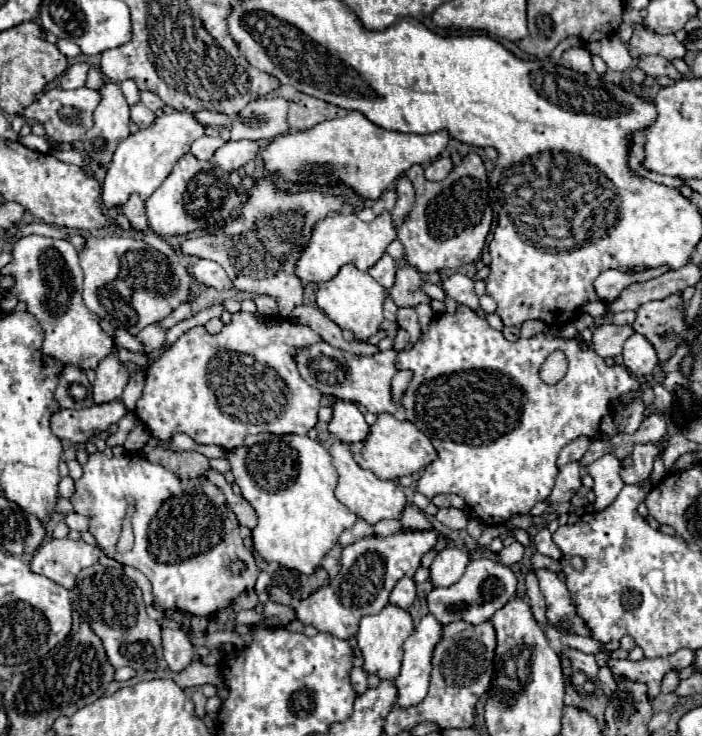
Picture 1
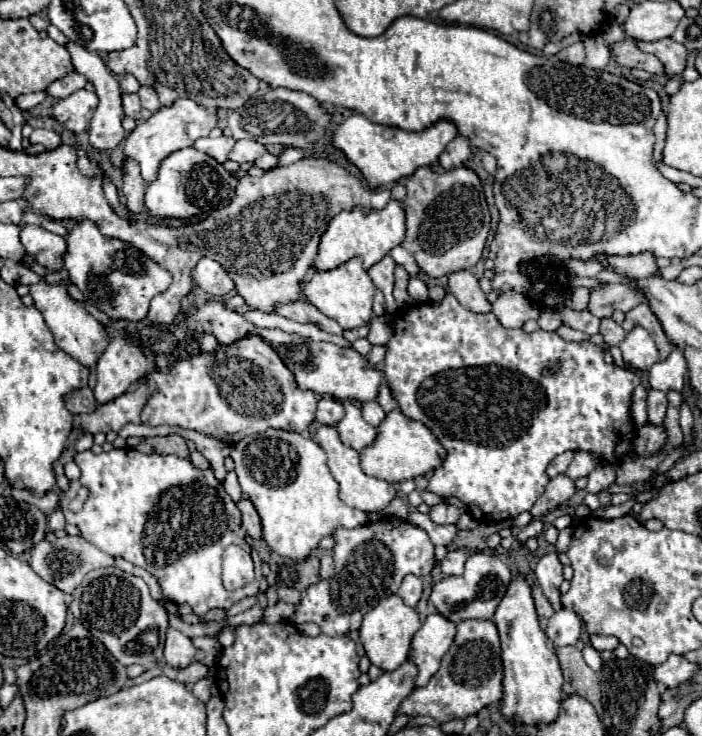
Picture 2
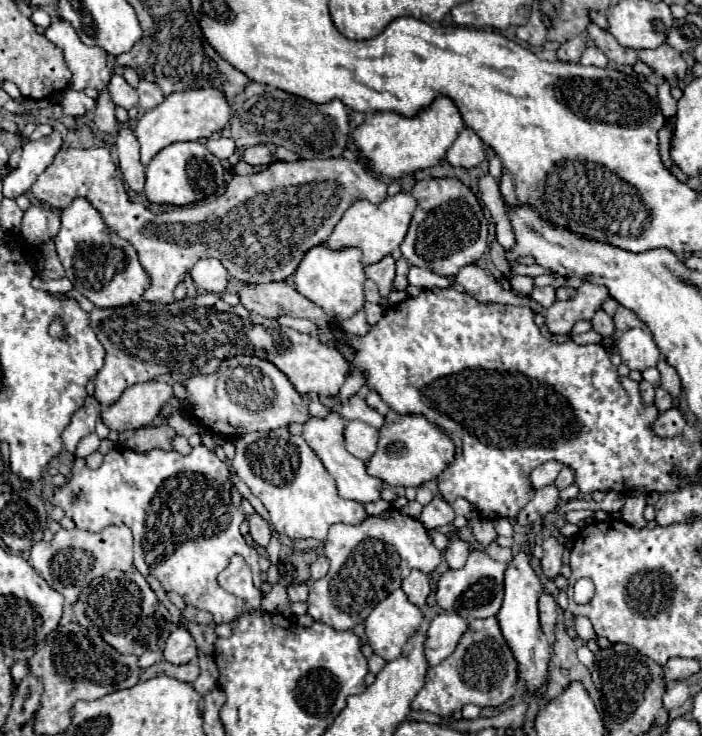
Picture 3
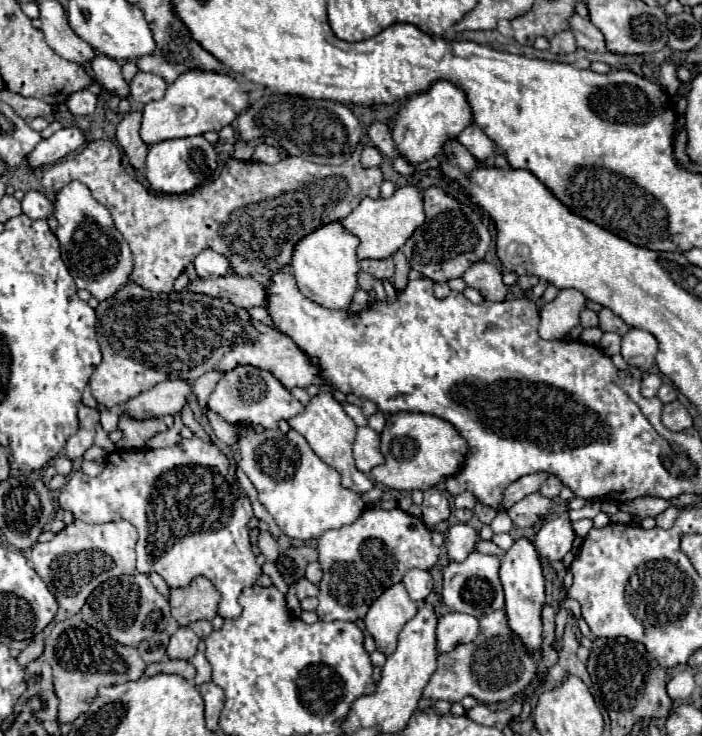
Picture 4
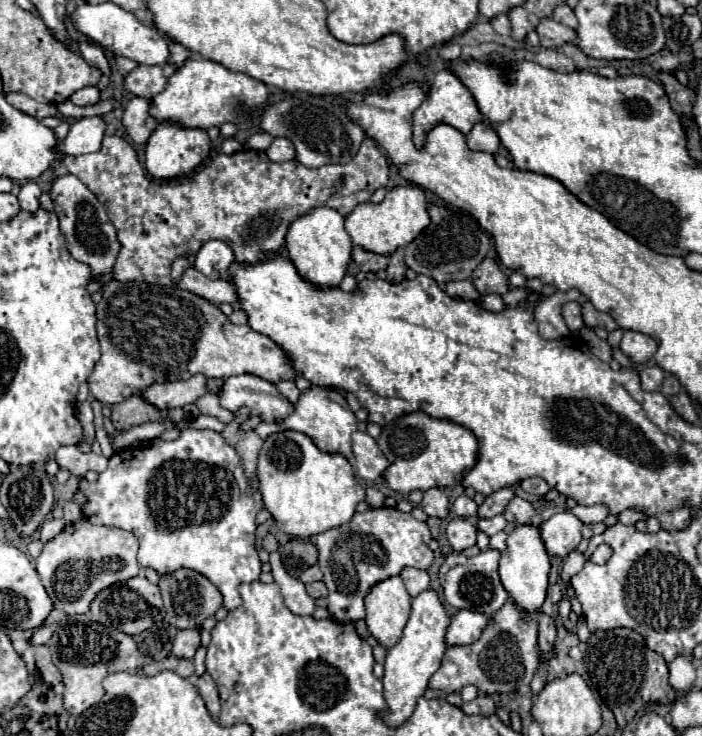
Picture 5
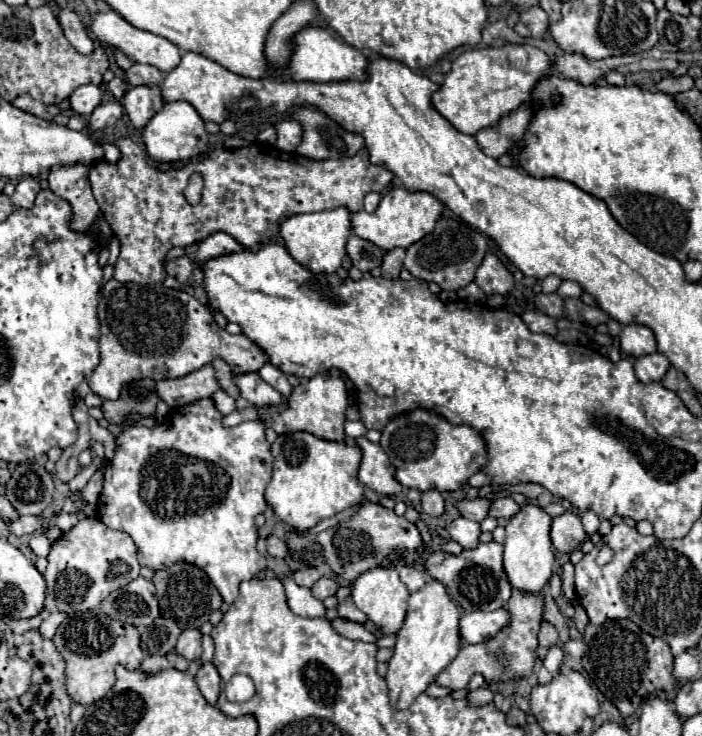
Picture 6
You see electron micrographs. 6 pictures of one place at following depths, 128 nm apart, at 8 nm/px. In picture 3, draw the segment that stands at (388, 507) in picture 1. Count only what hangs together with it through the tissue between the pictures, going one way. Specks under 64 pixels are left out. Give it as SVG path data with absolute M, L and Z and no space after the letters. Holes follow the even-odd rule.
M330 412L324 420L318 418L310 418L304 424L304 432L302 438L308 442L308 446L318 454L318 458L322 460L322 464L326 466L326 470L330 472L330 476L336 480L338 486L338 494L346 500L354 500L360 504L368 504L368 502L376 502L380 500L380 492L384 488L384 484L378 478L372 478L366 474L366 464L362 460L358 460L356 456L352 456L346 446L344 446L344 418L336 412Z

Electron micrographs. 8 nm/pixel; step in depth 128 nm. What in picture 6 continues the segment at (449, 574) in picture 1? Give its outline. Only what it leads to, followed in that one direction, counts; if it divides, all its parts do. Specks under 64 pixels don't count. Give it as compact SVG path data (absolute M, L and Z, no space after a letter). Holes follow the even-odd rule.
M460 516L450 524L450 538L454 542L458 542L464 550L476 548L478 536L480 536L480 524L478 522L472 522L472 520Z

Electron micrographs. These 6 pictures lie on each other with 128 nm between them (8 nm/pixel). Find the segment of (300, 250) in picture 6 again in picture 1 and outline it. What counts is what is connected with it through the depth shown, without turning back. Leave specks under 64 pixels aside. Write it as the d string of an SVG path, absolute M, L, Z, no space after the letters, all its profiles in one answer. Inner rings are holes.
M352 264L344 266L332 280L320 284L316 290L316 304L342 330L354 332L356 340L368 340L380 330L380 324L384 320L382 314L384 298L386 298L386 290L368 272L362 272Z

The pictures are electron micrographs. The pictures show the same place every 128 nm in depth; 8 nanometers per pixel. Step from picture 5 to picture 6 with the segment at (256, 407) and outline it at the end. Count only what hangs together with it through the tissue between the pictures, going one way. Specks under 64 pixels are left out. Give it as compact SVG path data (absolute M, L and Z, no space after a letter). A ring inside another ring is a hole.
M258 374L234 376L234 384L240 390L240 396L254 406L278 406L282 404L282 394L266 384Z

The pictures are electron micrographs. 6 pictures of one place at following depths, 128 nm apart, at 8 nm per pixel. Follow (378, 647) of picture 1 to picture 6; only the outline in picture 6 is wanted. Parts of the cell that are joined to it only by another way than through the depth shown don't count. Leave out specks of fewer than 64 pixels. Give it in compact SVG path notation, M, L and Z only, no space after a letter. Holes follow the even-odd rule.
M374 568L364 572L352 590L352 598L354 604L368 616L368 620L374 622L374 626L384 634L396 634L402 628L402 622L406 618L406 610L408 610L408 588L400 582L398 572L394 568Z

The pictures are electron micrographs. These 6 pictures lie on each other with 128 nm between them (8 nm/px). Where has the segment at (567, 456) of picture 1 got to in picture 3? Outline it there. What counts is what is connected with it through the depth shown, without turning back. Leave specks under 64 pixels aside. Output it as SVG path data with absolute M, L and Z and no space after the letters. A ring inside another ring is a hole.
M552 460L552 462L546 462L546 464L538 466L538 468L536 468L536 470L530 474L530 480L532 480L534 488L538 490L538 488L544 488L544 486L552 484L552 482L556 480L558 472L562 470L562 466L564 466L564 464L556 462L556 460Z

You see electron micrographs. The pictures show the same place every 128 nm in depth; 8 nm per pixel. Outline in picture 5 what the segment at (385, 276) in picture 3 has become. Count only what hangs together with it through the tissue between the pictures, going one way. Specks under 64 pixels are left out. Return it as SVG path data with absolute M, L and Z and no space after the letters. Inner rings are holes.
M354 248L352 260L360 266L362 272L378 272L378 270L386 268L386 256L372 254L372 252L366 252L362 248Z

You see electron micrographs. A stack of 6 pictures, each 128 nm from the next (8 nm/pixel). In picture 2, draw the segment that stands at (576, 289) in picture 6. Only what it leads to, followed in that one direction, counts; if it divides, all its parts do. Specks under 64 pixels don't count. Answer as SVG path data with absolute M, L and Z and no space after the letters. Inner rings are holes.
M606 284L592 292L590 312L596 318L610 318L614 314L614 310L630 312L644 300L646 298L640 288L630 288L628 284ZM542 312L540 318L538 318L538 324L540 324L542 330L554 332L562 322L560 322L560 318L558 318L558 312Z

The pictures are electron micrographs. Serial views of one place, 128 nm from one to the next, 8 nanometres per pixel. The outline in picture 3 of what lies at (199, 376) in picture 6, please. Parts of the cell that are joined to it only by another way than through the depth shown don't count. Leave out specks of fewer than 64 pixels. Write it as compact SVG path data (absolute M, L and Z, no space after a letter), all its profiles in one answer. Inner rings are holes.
M150 380L134 384L112 406L104 408L100 418L116 432L138 430L158 416L160 408L172 398L172 394L172 386L166 382Z

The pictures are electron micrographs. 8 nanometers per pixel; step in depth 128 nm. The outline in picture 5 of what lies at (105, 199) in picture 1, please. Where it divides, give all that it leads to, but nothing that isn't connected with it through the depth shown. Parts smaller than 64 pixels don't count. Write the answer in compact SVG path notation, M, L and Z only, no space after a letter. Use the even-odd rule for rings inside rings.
M190 58L168 78L166 90L152 98L150 116L158 122L172 122L182 128L220 128L226 122L244 122L248 118L248 114L244 112L262 108L268 102L268 96L270 92L262 82L248 82L248 76L242 72L232 72L212 60Z

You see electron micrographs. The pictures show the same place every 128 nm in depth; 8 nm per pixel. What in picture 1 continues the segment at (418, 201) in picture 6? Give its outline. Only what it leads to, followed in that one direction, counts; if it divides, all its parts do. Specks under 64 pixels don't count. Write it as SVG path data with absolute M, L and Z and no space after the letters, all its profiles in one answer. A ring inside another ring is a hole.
M334 214L316 222L312 238L302 250L296 262L296 276L302 282L326 282L338 274L344 264L354 264L360 270L368 270L384 254L386 246L396 238L396 228L390 214L380 214L372 222L362 222L356 214Z

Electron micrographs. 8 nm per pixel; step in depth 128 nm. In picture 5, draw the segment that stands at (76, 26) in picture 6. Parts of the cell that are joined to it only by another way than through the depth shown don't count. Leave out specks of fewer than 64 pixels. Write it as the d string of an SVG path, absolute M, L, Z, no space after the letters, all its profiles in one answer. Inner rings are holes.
M80 40L80 42L78 42L78 48L80 48L84 60L86 60L90 66L94 66L94 68L98 68L102 74L110 76L110 64L108 64L108 60L106 60L106 56L104 56L104 50L102 50L100 46L96 46L96 44L88 42L88 40Z

